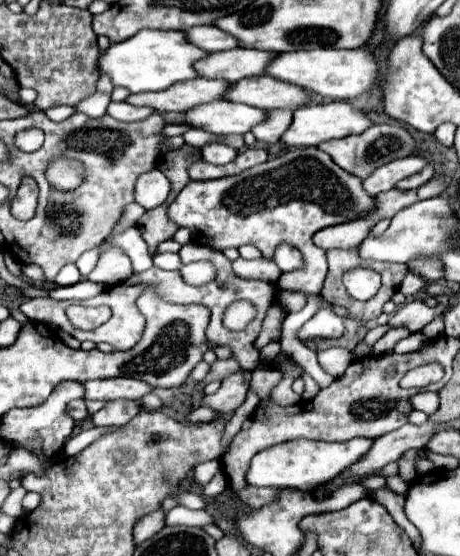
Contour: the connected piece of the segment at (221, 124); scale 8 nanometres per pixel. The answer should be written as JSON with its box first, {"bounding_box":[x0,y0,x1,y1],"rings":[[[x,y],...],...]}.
{"bounding_box":[182,99,266,135],"rings":[[[220,99],[218,103],[204,103],[192,107],[182,115],[184,123],[194,129],[204,129],[214,135],[244,135],[254,125],[264,121],[266,111]]]}

